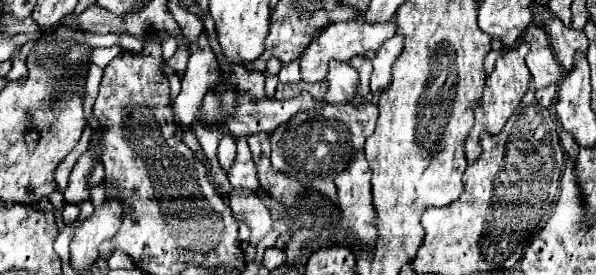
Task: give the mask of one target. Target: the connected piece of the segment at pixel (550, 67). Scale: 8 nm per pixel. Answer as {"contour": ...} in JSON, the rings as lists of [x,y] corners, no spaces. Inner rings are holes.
{"contour":[[[531,25],[525,31],[523,41],[527,41],[531,45],[531,51],[525,59],[527,67],[533,75],[529,89],[539,91],[539,89],[549,87],[549,85],[559,85],[561,79],[563,79],[563,67],[553,57],[553,49],[549,47],[549,37],[547,37],[545,29]]]}

